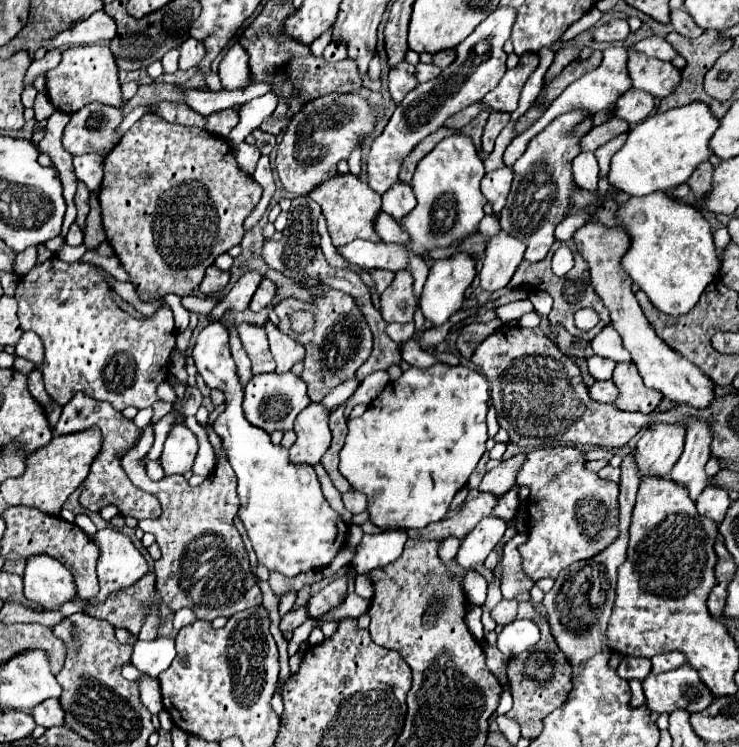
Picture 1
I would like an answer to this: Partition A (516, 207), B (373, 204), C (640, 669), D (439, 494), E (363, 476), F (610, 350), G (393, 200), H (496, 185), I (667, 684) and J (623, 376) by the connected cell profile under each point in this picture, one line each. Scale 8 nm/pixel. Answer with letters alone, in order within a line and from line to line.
A
B
C
D E
F
G
H
I
J

